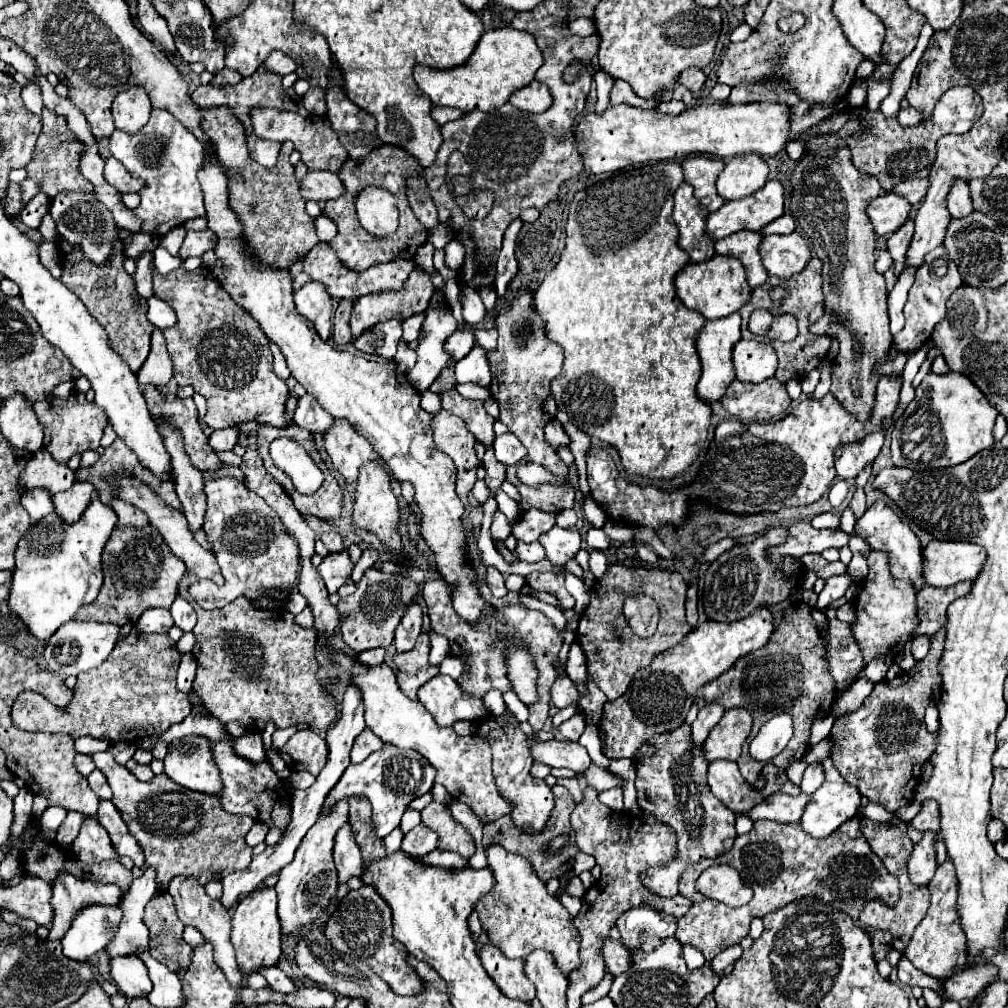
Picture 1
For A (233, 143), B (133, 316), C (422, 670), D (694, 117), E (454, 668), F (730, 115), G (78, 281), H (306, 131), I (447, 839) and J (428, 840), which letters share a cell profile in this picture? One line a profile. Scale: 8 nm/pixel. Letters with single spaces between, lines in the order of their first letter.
A
B G
C
D F
E
H
I
J

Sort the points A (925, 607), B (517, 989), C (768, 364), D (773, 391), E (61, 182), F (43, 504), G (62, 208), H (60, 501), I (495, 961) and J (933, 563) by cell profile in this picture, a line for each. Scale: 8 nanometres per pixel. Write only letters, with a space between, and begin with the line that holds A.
A
B I
C
D
E
F
G
H
J

